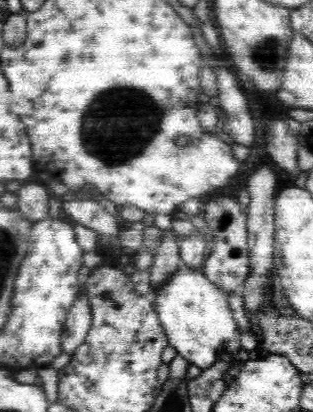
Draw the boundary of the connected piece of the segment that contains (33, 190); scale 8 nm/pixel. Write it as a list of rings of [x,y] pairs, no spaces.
[[[24,184],[17,190],[16,209],[29,221],[39,221],[48,216],[48,200],[52,197],[46,184]]]

